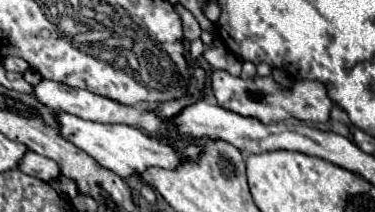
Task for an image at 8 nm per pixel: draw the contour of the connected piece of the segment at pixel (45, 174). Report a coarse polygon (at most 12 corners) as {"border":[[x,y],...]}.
{"border":[[34,151],[24,153],[18,169],[42,181],[60,177],[58,165]]}

